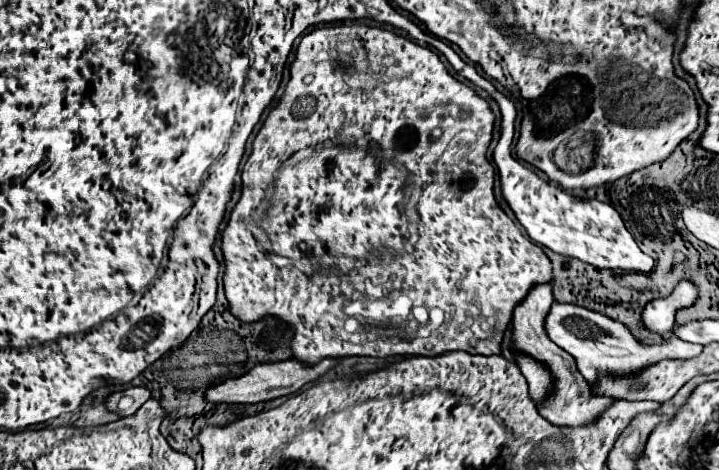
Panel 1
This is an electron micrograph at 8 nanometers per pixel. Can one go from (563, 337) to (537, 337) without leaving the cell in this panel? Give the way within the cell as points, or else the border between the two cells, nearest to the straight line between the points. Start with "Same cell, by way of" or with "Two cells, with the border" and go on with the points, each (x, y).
Two cells, with the border (551, 310), (551, 313), (548, 313), (546, 322), (549, 338), (560, 349), (564, 349), (566, 353), (569, 353), (569, 356), (572, 356), (576, 362)

